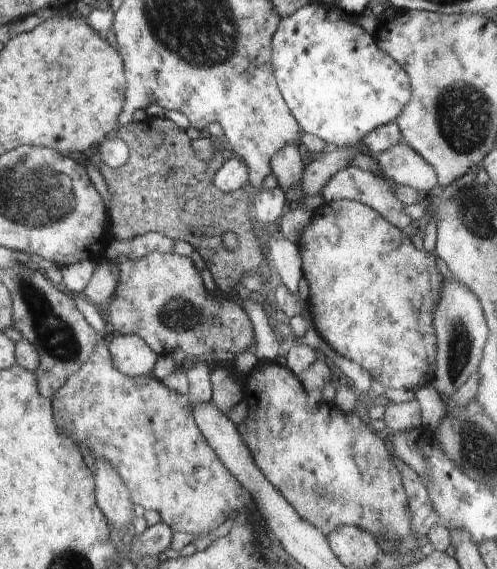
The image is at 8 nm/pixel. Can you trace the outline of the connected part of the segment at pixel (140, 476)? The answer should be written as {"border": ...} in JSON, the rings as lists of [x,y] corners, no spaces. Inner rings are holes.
{"border":[[[100,342],[51,401],[59,429],[75,441],[85,443],[95,458],[105,459],[125,481],[131,493],[130,501],[145,509],[156,510],[172,532],[190,534],[197,539],[211,534],[209,531],[217,529],[231,512],[248,514],[256,507],[248,492],[208,447],[196,425],[188,397],[169,390],[154,376],[130,377],[121,374],[112,365],[108,347]]]}

